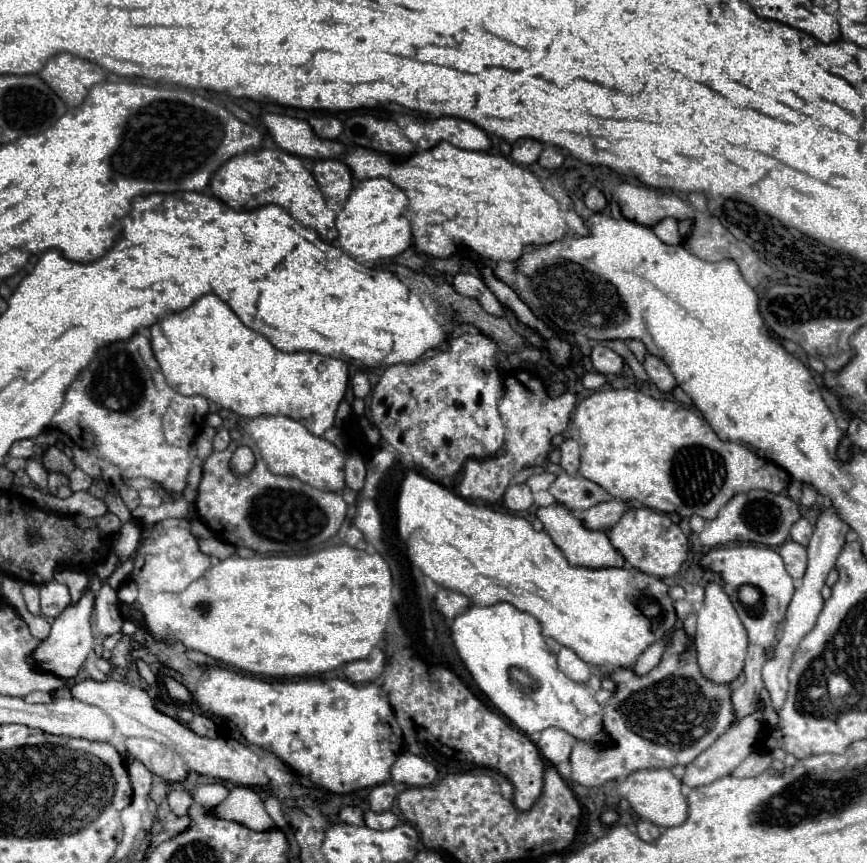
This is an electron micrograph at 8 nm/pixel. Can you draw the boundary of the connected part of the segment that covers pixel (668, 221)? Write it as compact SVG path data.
M665 218L659 224L653 226L653 232L657 234L657 238L669 246L677 246L681 244L681 236L677 232L677 220L675 218Z

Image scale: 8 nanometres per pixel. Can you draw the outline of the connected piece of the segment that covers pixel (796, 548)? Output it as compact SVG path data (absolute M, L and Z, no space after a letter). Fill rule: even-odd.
M787 540L785 544L779 546L779 554L785 562L785 570L789 572L789 576L795 580L801 580L807 566L807 550L801 544Z

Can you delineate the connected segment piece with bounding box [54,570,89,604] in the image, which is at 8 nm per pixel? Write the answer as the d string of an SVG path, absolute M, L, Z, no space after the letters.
M62 570L56 571L54 580L67 585L71 590L71 604L77 604L79 598L83 596L83 592L87 592L89 586L89 576L77 570Z

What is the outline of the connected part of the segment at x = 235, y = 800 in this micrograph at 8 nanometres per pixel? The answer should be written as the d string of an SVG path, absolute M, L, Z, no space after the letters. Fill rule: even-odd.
M235 786L221 804L209 810L209 814L215 818L237 822L255 832L269 832L277 828L271 816L265 812L259 794L253 788L245 786Z

